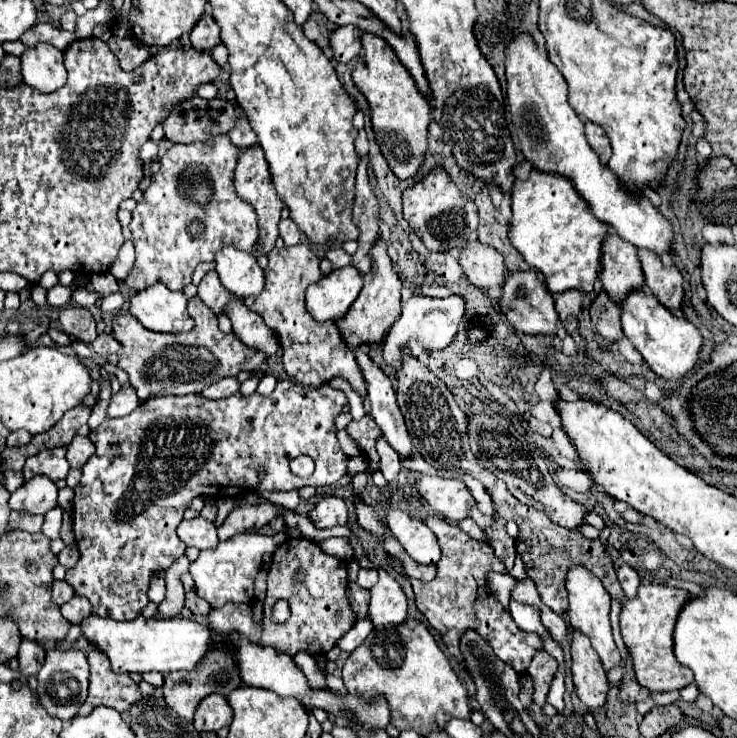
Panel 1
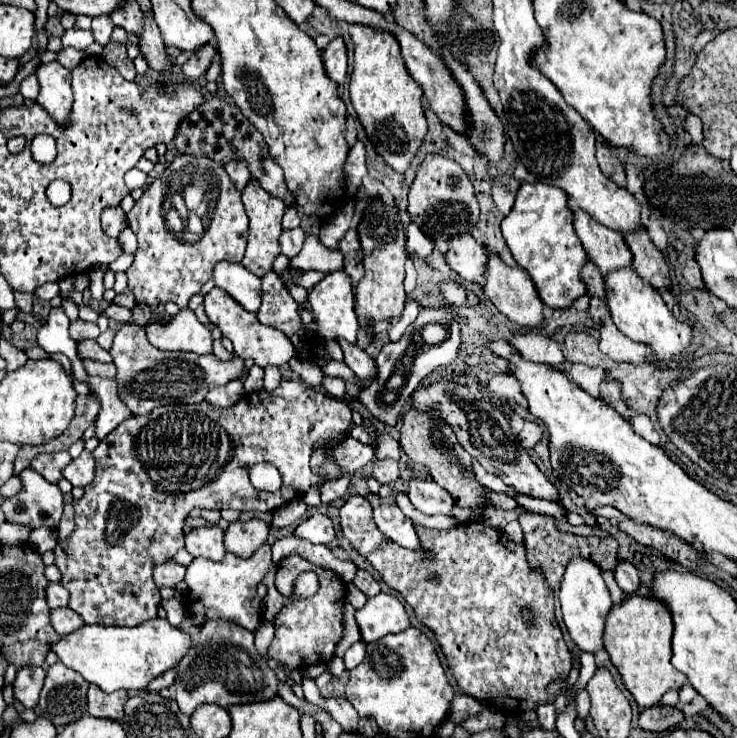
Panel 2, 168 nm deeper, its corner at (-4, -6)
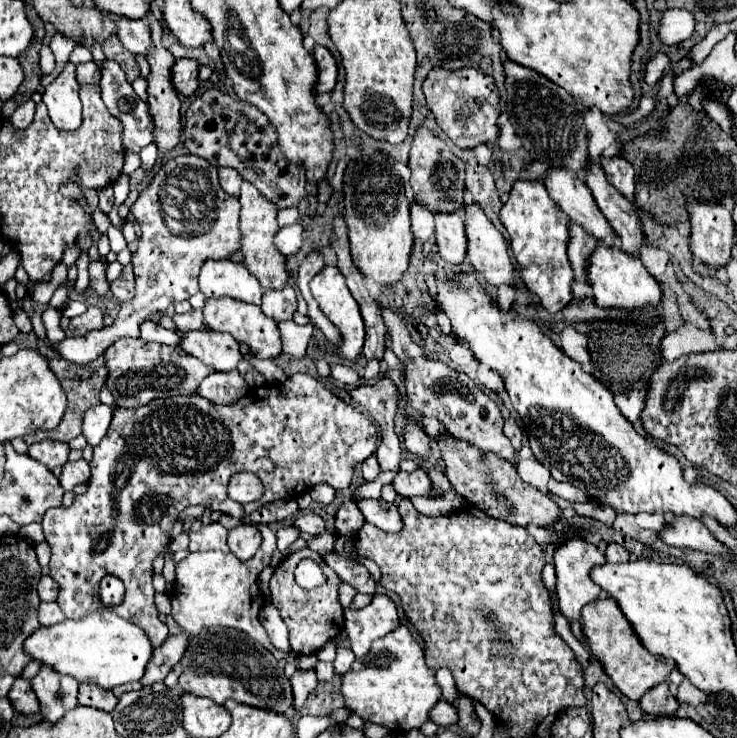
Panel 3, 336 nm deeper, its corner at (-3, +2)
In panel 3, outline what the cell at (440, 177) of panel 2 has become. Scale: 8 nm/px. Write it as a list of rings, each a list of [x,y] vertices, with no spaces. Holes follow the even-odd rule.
[[[419,127],[415,133],[415,141],[409,151],[409,169],[411,169],[411,189],[417,203],[425,205],[431,213],[453,213],[465,209],[463,201],[465,163],[451,153],[445,141],[435,137],[425,127]]]

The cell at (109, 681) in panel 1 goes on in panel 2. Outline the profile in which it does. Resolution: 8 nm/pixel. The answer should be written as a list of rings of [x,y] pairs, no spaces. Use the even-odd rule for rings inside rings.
[[[90,685],[87,692],[88,713],[92,717],[104,717],[118,721],[124,715],[124,703],[128,699],[126,691],[104,693],[96,685]]]

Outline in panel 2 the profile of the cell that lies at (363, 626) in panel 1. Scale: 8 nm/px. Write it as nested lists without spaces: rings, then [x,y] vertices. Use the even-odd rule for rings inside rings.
[[[362,641],[354,643],[354,645],[346,651],[346,655],[344,655],[344,665],[346,665],[346,669],[350,671],[350,669],[354,669],[356,665],[360,665],[362,659],[364,659],[364,653],[366,653],[366,645],[364,645]]]

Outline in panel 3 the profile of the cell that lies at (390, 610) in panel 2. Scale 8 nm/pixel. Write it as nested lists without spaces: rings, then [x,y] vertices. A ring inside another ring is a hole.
[[[377,593],[363,609],[345,609],[345,631],[351,639],[351,649],[363,657],[371,643],[399,625],[399,613],[391,597]]]

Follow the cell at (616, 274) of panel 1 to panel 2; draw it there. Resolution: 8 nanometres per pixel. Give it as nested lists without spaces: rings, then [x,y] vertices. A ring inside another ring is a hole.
[[[578,207],[574,209],[574,229],[584,245],[586,255],[598,265],[602,275],[614,269],[630,267],[632,253],[618,231],[596,223],[596,219],[592,219],[586,211],[580,211]]]

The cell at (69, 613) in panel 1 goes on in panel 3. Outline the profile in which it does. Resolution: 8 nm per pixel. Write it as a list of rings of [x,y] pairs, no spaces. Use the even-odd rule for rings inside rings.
[[[55,601],[39,605],[39,623],[41,625],[55,625],[63,619],[65,619],[65,615],[63,615],[63,611],[59,609],[59,605]]]

